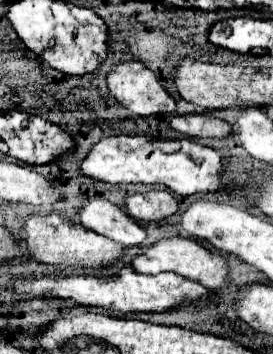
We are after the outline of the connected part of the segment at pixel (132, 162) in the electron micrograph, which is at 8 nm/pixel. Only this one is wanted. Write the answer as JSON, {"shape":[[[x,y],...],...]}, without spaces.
{"shape":[[[108,136],[90,148],[88,156],[78,164],[78,168],[84,176],[108,184],[164,184],[178,196],[214,192],[226,186],[220,180],[220,154],[190,138],[160,140],[152,136]]]}

